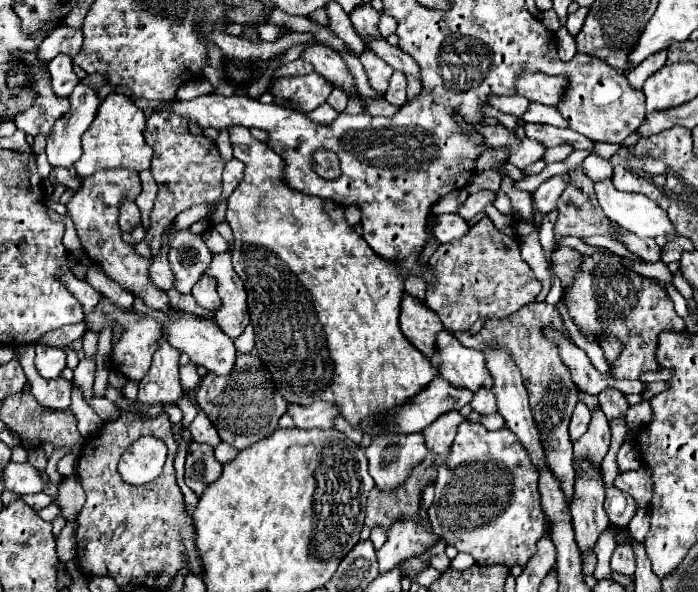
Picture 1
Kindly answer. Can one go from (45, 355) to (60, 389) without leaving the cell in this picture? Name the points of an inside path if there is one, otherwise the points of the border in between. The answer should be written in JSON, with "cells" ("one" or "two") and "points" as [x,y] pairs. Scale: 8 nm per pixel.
{"cells":"two","points":[[35,344],[34,364],[36,365],[36,370],[38,370],[40,376],[42,376],[42,378],[47,379],[61,377]]}

